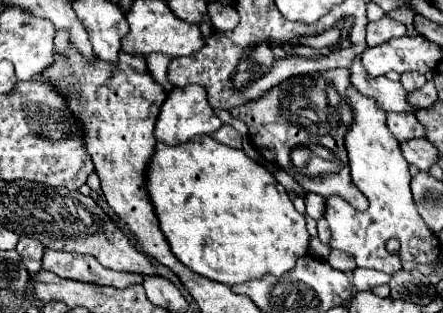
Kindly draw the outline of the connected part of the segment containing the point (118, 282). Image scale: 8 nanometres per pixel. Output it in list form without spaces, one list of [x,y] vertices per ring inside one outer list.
[[[46,249],[42,257],[42,267],[64,279],[110,285],[118,289],[142,283],[142,275],[138,273],[122,273],[122,271],[108,269],[100,265],[98,259],[92,259],[92,255],[80,255],[80,253],[62,253],[62,251]]]

